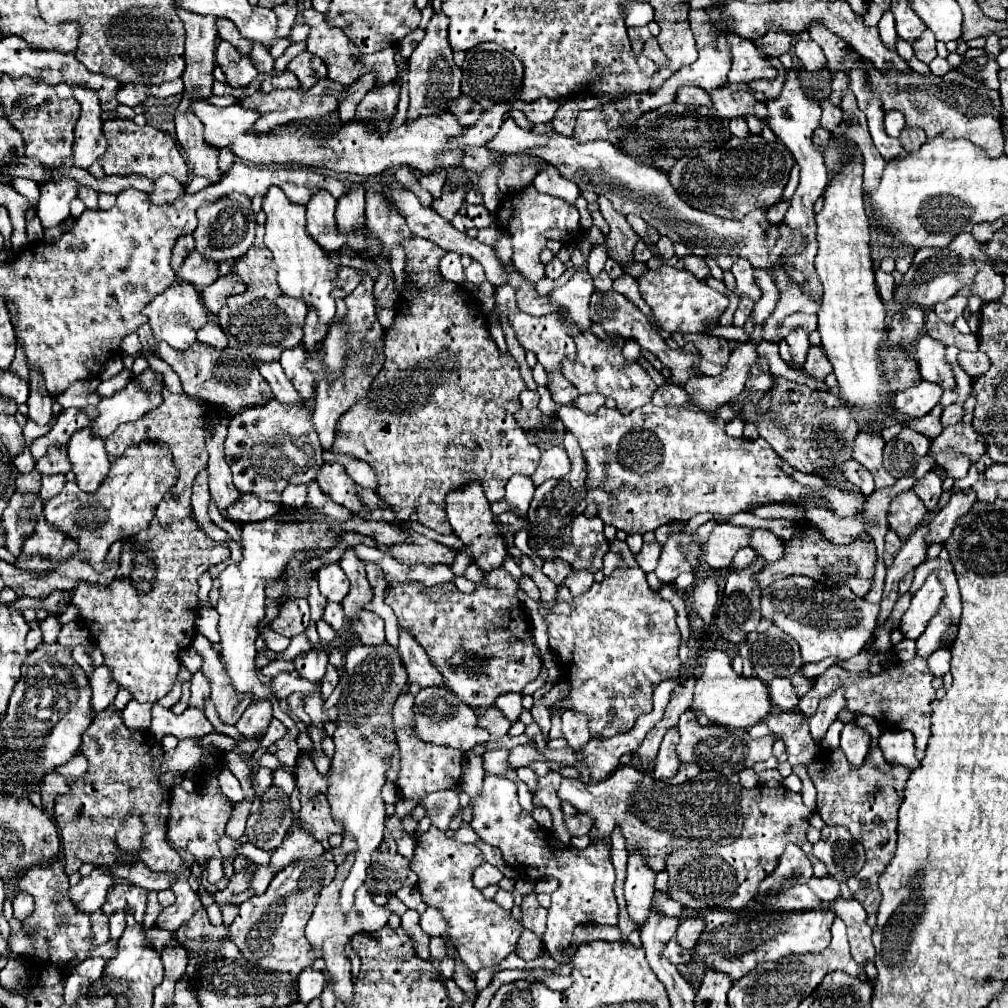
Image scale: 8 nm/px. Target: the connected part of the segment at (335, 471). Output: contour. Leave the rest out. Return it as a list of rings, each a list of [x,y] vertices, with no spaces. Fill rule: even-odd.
[[[325,463],[317,475],[317,483],[339,505],[347,507],[355,515],[365,515],[367,507],[357,497],[357,485],[347,475],[347,471],[339,463]]]

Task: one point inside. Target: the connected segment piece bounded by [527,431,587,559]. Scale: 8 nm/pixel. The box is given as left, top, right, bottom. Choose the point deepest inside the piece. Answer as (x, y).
(556, 502)

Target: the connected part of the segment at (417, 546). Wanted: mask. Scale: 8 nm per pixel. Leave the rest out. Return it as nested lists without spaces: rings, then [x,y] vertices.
[[[413,533],[415,543],[403,543],[403,545],[393,545],[389,547],[389,555],[395,557],[397,561],[405,563],[405,565],[415,565],[415,563],[423,563],[427,567],[433,567],[437,563],[443,565],[451,565],[455,561],[455,551],[447,549],[445,545],[439,545],[437,541],[431,541],[427,537],[423,537],[421,533]]]

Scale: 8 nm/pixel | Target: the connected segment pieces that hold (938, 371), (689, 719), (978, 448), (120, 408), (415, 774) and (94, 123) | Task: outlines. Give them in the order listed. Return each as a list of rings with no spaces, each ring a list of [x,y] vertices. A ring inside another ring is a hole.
[[[921,335],[915,345],[915,359],[919,361],[919,371],[923,381],[931,381],[941,385],[943,389],[955,389],[953,367],[945,357],[945,345],[941,341],[931,339],[929,335]]]
[[[685,711],[679,719],[679,735],[681,741],[677,745],[679,761],[697,763],[701,771],[723,771],[727,775],[739,773],[743,769],[751,769],[755,763],[767,761],[771,757],[771,745],[775,737],[753,739],[745,729],[723,729],[723,725],[699,725],[691,711]]]
[[[957,423],[957,425],[945,427],[943,433],[937,439],[933,439],[929,455],[933,457],[935,453],[949,451],[949,449],[955,453],[967,455],[975,463],[979,461],[981,455],[985,455],[985,441],[983,441],[983,435],[973,429],[973,425]]]
[[[155,373],[155,385],[151,389],[141,389],[139,379],[131,379],[129,385],[115,395],[103,399],[99,403],[99,417],[93,419],[91,427],[97,437],[107,439],[117,425],[127,421],[137,421],[147,411],[159,407],[163,403],[163,375]]]
[[[403,693],[395,707],[393,707],[393,723],[395,723],[395,733],[399,739],[399,755],[401,755],[401,777],[397,783],[397,787],[401,787],[403,797],[417,797],[421,793],[433,793],[433,791],[441,791],[441,789],[453,789],[459,785],[461,779],[461,759],[463,759],[463,751],[453,749],[453,747],[443,747],[443,745],[433,745],[427,741],[421,741],[413,727],[413,695],[411,693]]]
[[[71,87],[73,97],[81,103],[81,117],[75,127],[75,149],[73,149],[73,165],[87,169],[93,161],[97,161],[107,147],[107,141],[101,133],[101,107],[95,91],[85,87]]]

